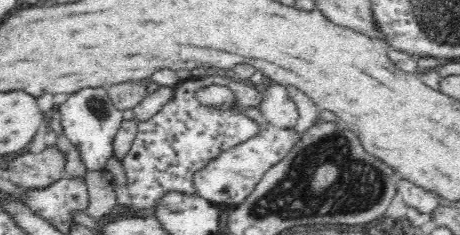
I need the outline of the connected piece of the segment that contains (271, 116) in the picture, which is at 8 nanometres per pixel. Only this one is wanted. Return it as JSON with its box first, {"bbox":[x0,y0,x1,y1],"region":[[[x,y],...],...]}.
{"bbox":[257,83,299,131],"region":[[[266,83],[263,86],[261,101],[257,106],[263,114],[263,122],[270,127],[292,131],[299,119],[296,103],[285,85]]]}

